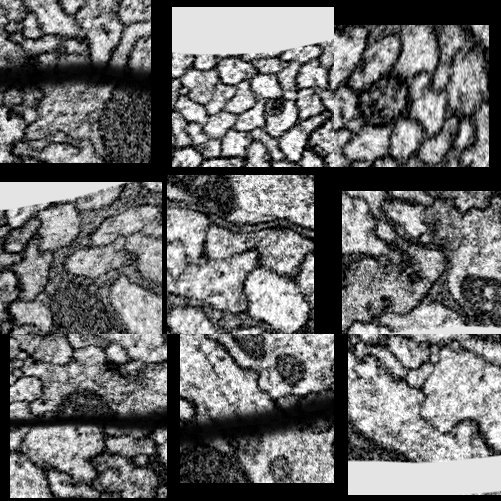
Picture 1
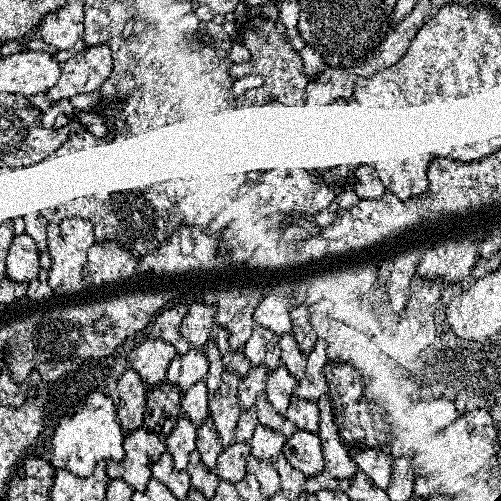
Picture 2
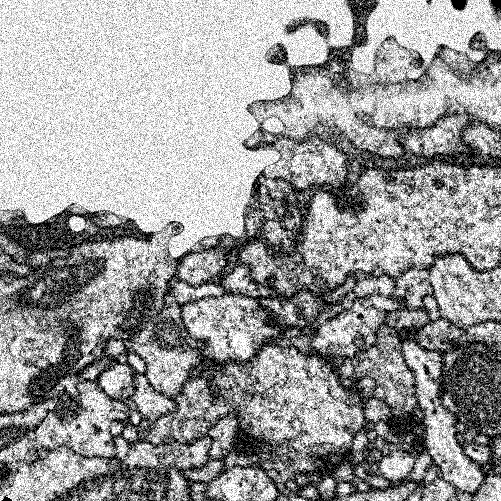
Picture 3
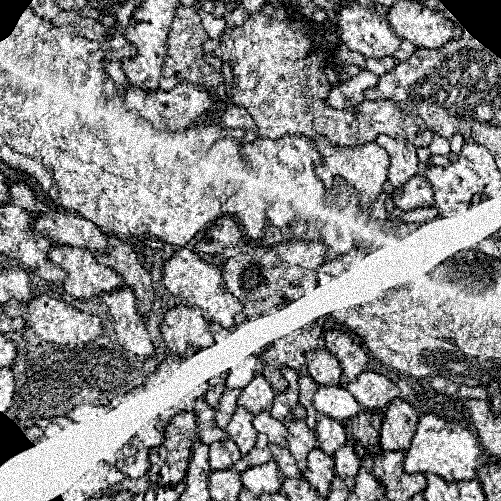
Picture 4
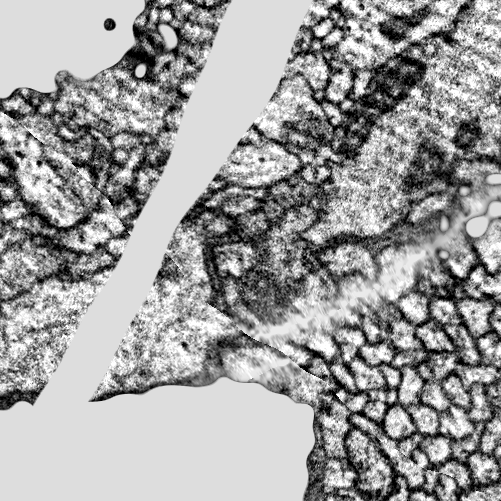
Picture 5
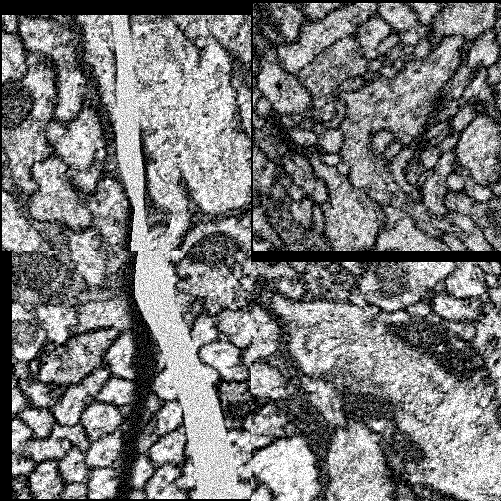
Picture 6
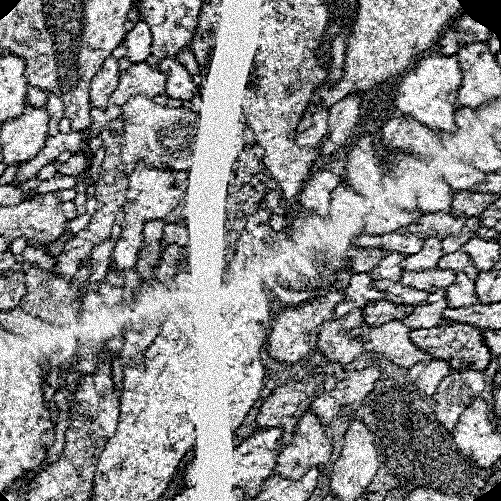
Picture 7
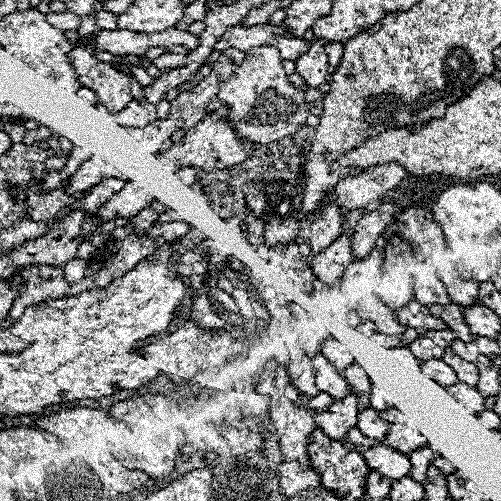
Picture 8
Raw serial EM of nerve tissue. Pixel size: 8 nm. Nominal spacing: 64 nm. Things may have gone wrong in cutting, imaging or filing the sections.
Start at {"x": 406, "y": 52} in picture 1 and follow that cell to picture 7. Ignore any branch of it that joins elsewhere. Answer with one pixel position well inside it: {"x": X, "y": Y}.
{"x": 364, "y": 174}

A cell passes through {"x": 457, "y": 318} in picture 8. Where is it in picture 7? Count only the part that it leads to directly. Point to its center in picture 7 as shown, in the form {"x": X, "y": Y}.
{"x": 499, "y": 184}

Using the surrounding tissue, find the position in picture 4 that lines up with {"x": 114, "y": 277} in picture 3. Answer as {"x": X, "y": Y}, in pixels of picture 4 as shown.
{"x": 415, "y": 340}

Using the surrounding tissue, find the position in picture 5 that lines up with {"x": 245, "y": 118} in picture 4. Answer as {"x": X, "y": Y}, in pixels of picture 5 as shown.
{"x": 132, "y": 138}

